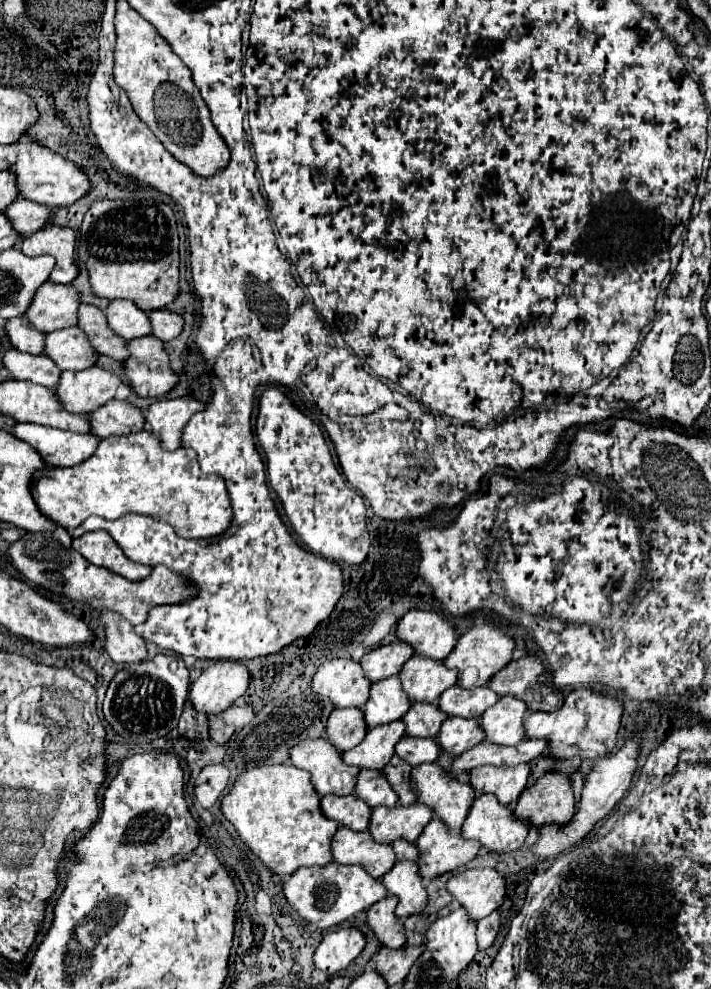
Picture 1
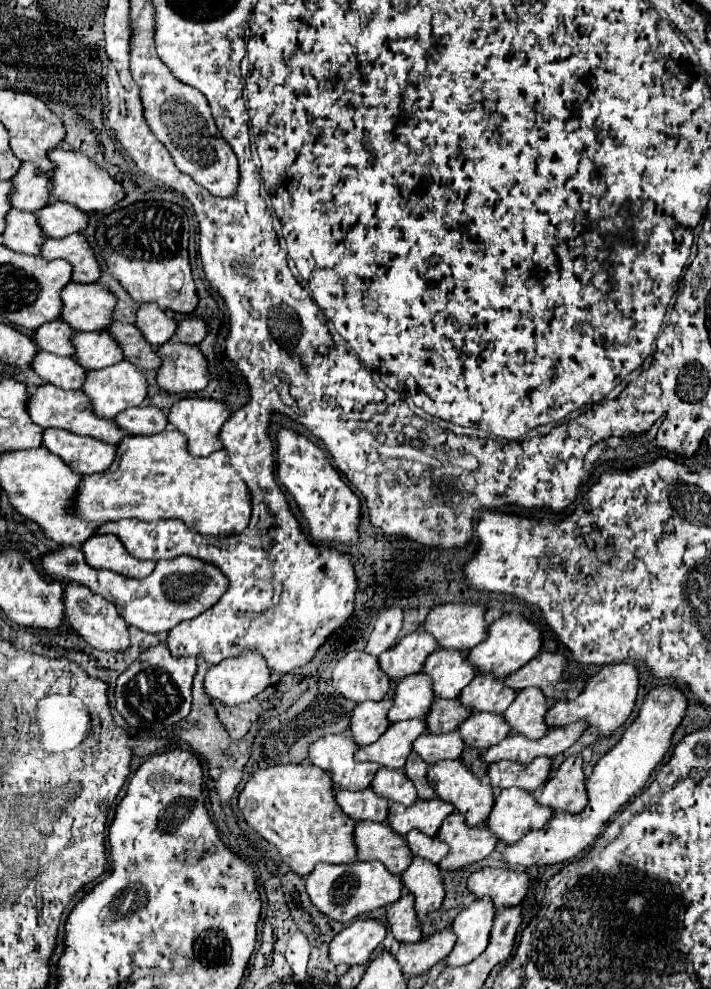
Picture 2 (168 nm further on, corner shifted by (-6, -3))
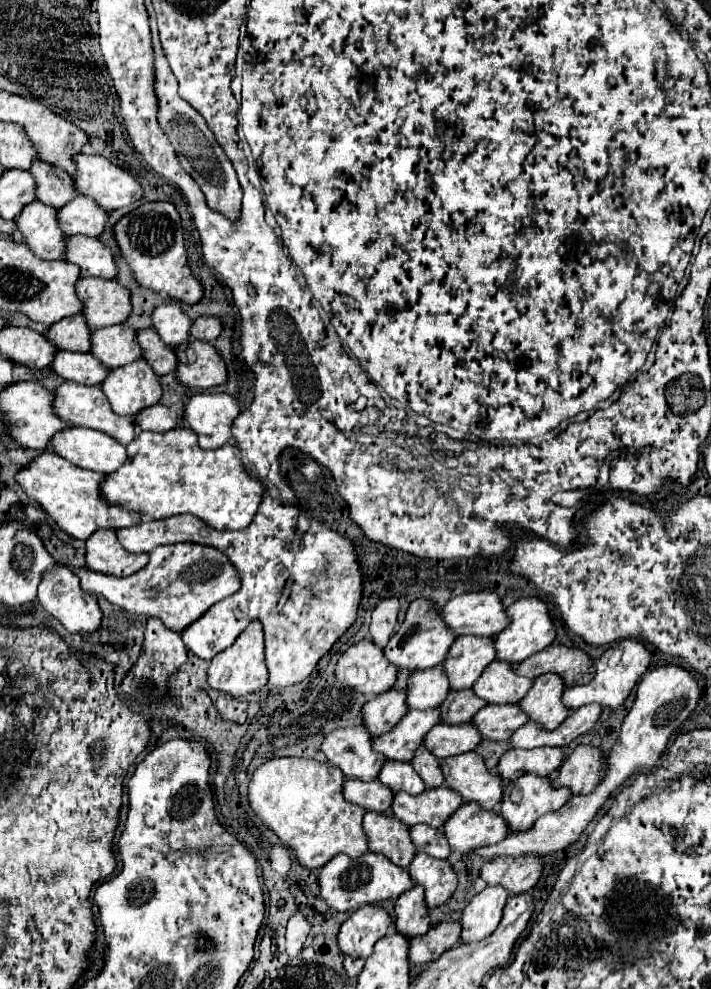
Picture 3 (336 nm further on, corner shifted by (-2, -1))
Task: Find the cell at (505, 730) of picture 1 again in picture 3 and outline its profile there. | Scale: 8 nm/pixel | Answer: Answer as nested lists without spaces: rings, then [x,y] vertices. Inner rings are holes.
[[[542,674],[534,680],[534,686],[522,698],[520,706],[530,716],[530,720],[544,724],[546,730],[554,730],[566,720],[570,712],[570,708],[566,708],[562,702],[564,688],[566,686],[558,674]]]

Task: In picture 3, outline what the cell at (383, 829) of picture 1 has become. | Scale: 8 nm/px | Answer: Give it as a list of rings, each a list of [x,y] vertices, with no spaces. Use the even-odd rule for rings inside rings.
[[[442,786],[442,788],[424,790],[418,796],[412,796],[408,792],[398,792],[394,796],[392,810],[394,816],[408,826],[428,824],[440,828],[444,826],[446,818],[450,818],[462,804],[464,800],[460,798],[460,794]]]

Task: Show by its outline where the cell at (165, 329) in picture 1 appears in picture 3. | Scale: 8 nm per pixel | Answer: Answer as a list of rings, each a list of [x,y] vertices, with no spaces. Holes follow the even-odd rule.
[[[200,316],[194,320],[192,324],[192,334],[190,340],[204,340],[204,342],[212,342],[220,336],[222,332],[222,320],[220,318],[212,318],[212,316]]]

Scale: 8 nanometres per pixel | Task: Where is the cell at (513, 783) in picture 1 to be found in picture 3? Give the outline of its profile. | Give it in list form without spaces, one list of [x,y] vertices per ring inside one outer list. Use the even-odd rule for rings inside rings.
[[[544,746],[544,748],[532,748],[532,750],[520,750],[510,748],[498,764],[500,776],[504,780],[516,780],[522,774],[538,774],[538,776],[550,776],[554,770],[560,768],[564,760],[564,750],[558,746]]]

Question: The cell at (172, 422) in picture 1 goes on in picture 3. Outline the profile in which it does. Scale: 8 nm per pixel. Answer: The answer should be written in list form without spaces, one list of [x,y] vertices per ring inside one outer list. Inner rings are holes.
[[[226,392],[194,394],[186,402],[184,424],[198,434],[202,448],[220,448],[232,440],[232,422],[240,414],[238,400]]]

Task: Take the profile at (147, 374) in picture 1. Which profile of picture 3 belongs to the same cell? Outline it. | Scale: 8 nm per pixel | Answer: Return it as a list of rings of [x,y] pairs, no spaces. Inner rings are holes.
[[[190,340],[184,346],[176,348],[178,368],[176,378],[190,388],[212,388],[228,380],[226,364],[222,354],[208,342]]]

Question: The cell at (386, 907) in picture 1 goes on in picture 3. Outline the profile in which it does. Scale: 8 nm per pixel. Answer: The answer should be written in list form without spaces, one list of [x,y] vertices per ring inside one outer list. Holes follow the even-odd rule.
[[[414,886],[412,890],[404,892],[394,904],[394,914],[400,934],[406,938],[424,934],[430,928],[428,906],[424,902],[424,886]]]

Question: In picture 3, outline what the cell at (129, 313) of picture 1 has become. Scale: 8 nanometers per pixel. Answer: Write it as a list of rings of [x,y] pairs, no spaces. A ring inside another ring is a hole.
[[[162,304],[152,314],[154,328],[170,346],[180,346],[188,342],[192,318],[178,304]]]

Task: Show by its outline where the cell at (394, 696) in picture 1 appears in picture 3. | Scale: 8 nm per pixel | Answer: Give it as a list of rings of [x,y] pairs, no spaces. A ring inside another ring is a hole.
[[[444,666],[416,670],[408,680],[408,708],[414,708],[414,710],[436,708],[436,706],[440,706],[440,702],[444,702],[448,692],[450,692],[450,686],[448,686],[448,676],[444,674]]]

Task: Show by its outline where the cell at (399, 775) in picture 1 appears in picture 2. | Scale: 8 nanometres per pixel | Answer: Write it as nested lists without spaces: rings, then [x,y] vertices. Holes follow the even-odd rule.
[[[412,752],[406,760],[404,772],[406,772],[408,780],[416,786],[416,792],[418,792],[420,800],[432,800],[434,798],[434,790],[428,786],[428,780],[426,780],[426,770],[428,770],[428,764]]]

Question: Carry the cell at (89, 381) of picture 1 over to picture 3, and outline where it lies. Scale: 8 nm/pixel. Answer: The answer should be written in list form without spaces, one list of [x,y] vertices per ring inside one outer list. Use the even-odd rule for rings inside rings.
[[[144,360],[110,370],[100,388],[108,396],[112,410],[120,416],[136,416],[140,410],[154,406],[162,398],[160,380]]]

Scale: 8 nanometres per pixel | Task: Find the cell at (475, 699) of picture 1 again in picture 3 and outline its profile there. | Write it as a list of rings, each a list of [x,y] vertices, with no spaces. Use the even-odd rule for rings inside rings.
[[[494,660],[474,684],[474,692],[488,704],[510,704],[520,702],[532,688],[532,678],[518,676],[514,664]]]

